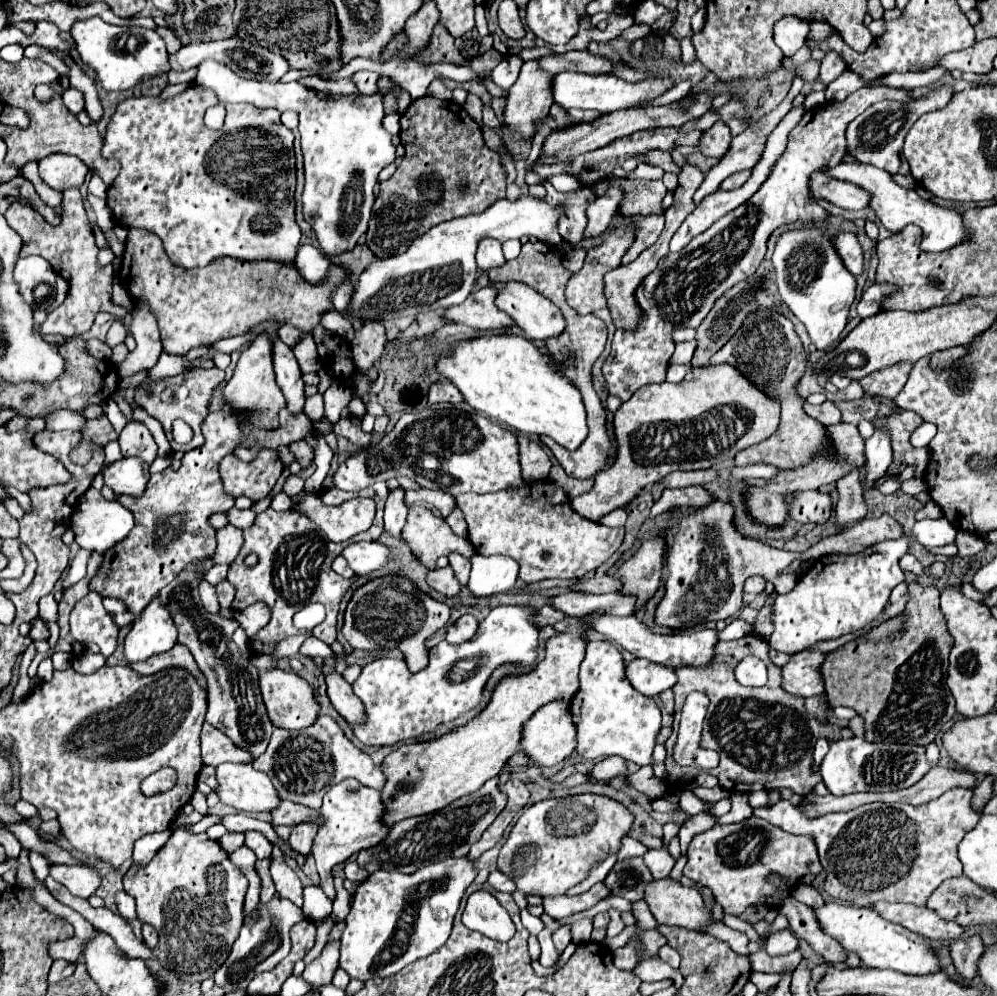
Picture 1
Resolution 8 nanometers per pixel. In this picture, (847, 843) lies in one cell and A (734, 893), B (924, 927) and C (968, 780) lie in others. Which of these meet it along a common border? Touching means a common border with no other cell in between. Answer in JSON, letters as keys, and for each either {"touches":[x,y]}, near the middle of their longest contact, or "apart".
{"A":{"touches":[794,834]},"B":{"touches":[899,902]},"C":{"touches":[935,797]}}

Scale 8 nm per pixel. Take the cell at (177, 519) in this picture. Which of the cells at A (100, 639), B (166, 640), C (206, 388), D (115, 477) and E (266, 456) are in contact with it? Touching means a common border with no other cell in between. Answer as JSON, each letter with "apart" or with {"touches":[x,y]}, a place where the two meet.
{"A":{"touches":[96,592]},"B":{"touches":[147,605]},"C":{"touches":[202,435]},"D":{"touches":[139,495]},"E":{"touches":[220,476]}}

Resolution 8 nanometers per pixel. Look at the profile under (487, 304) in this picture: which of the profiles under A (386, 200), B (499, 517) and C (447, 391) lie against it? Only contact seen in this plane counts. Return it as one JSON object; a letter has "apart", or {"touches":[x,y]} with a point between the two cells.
{"A":"apart","B":"apart","C":"apart"}

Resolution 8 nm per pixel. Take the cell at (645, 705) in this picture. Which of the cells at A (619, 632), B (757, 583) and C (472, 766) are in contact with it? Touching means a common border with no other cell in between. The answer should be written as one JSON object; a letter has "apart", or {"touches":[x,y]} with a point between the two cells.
{"A":{"touches":[613,644]},"B":"apart","C":{"touches":[579,669]}}

